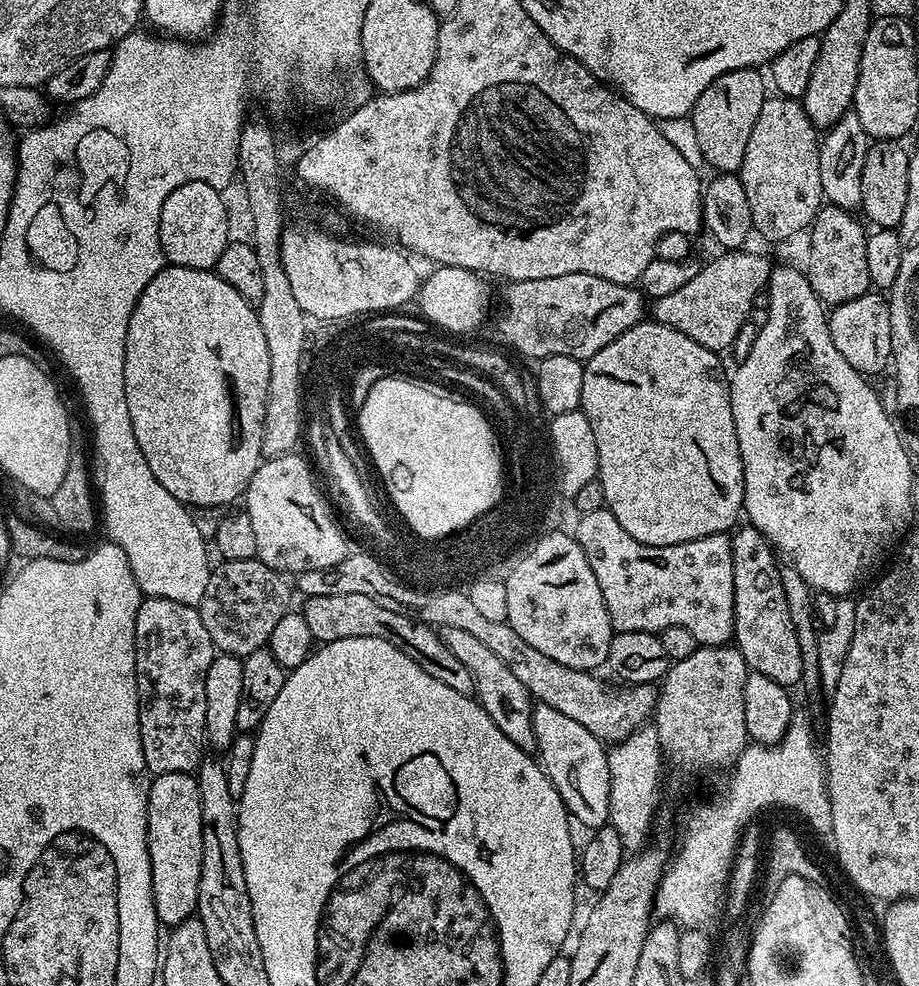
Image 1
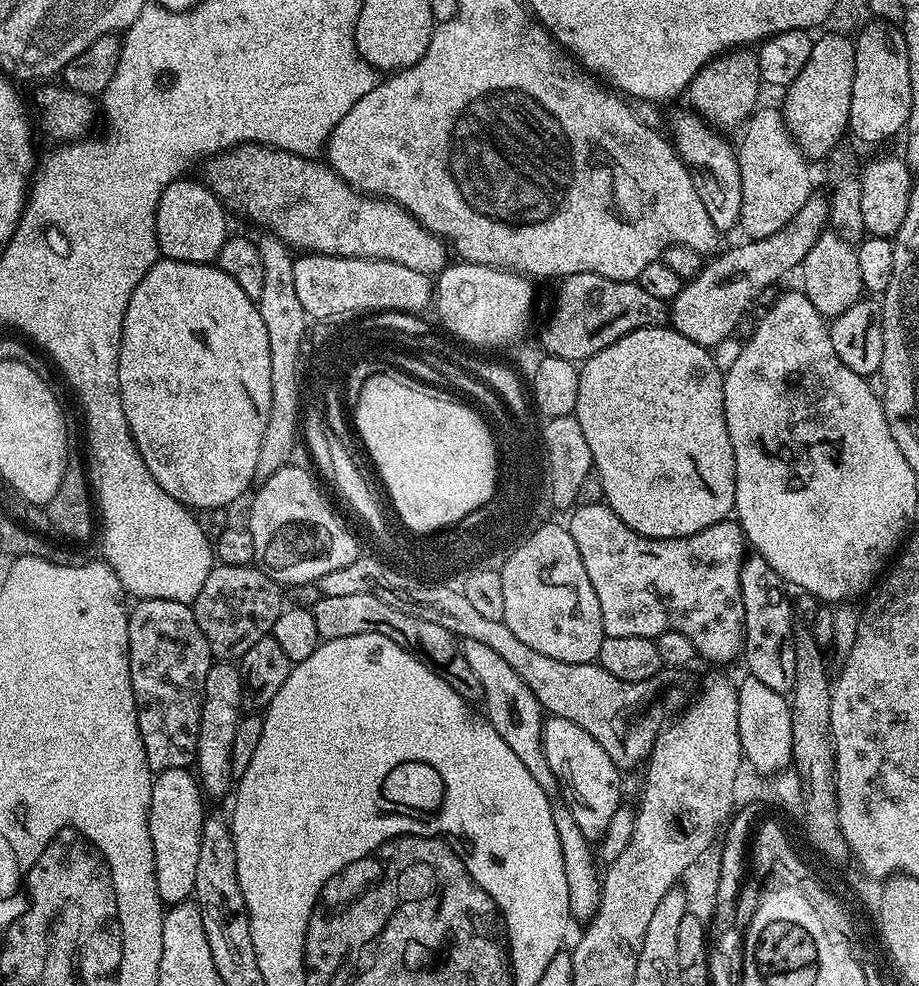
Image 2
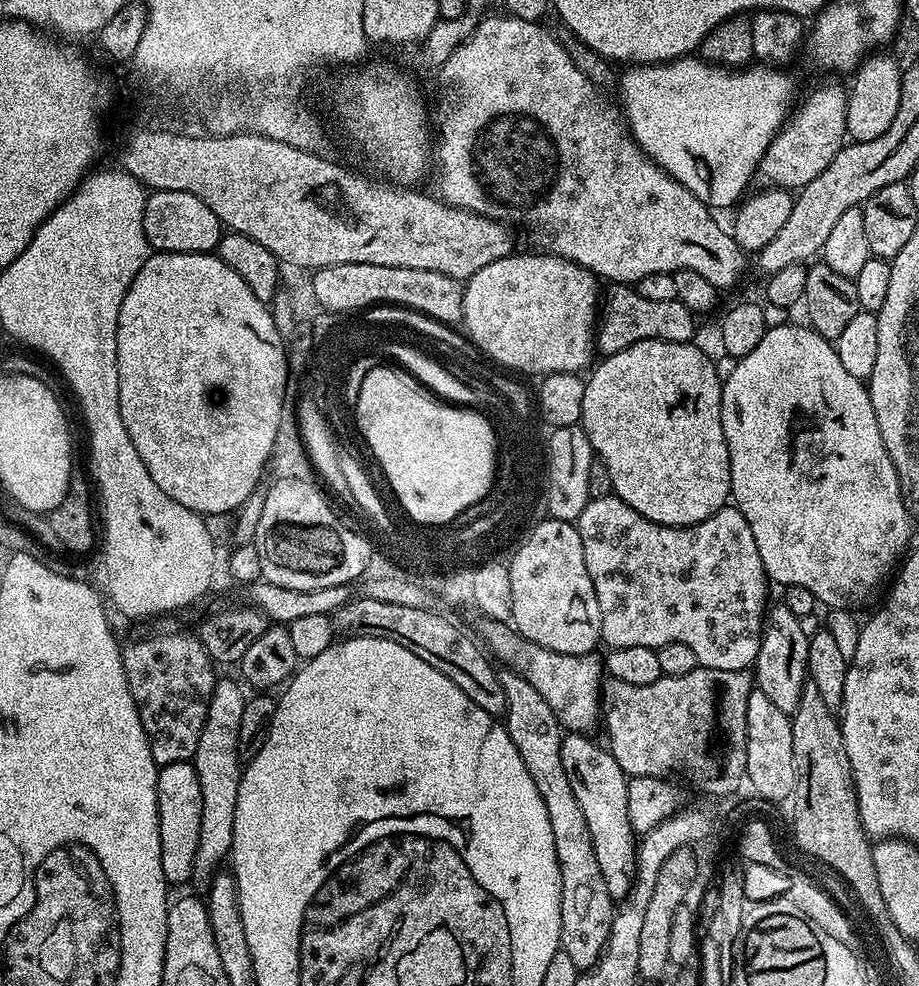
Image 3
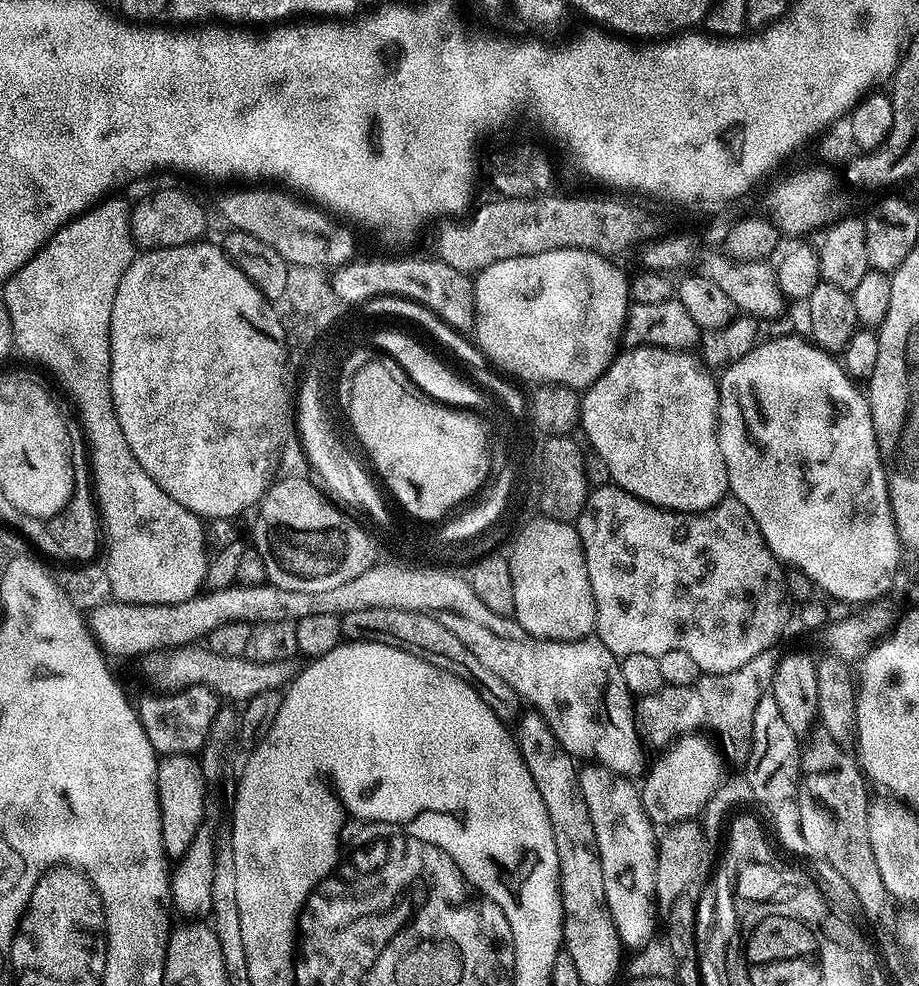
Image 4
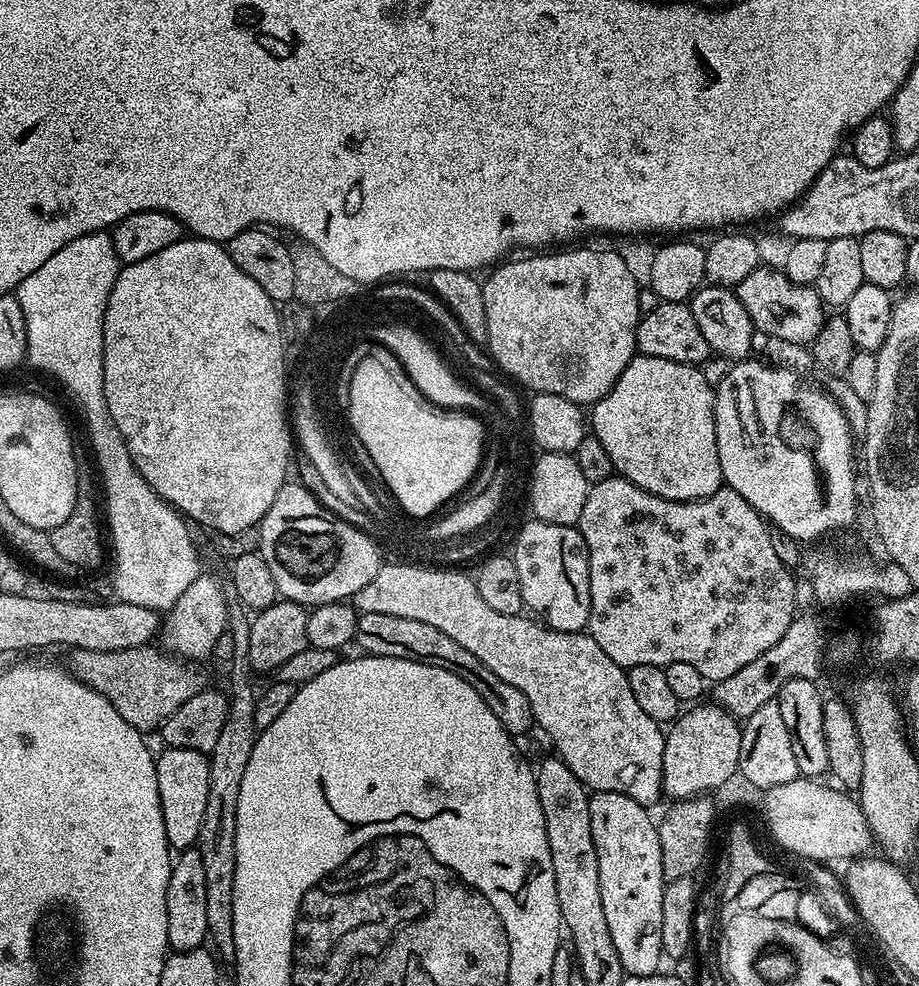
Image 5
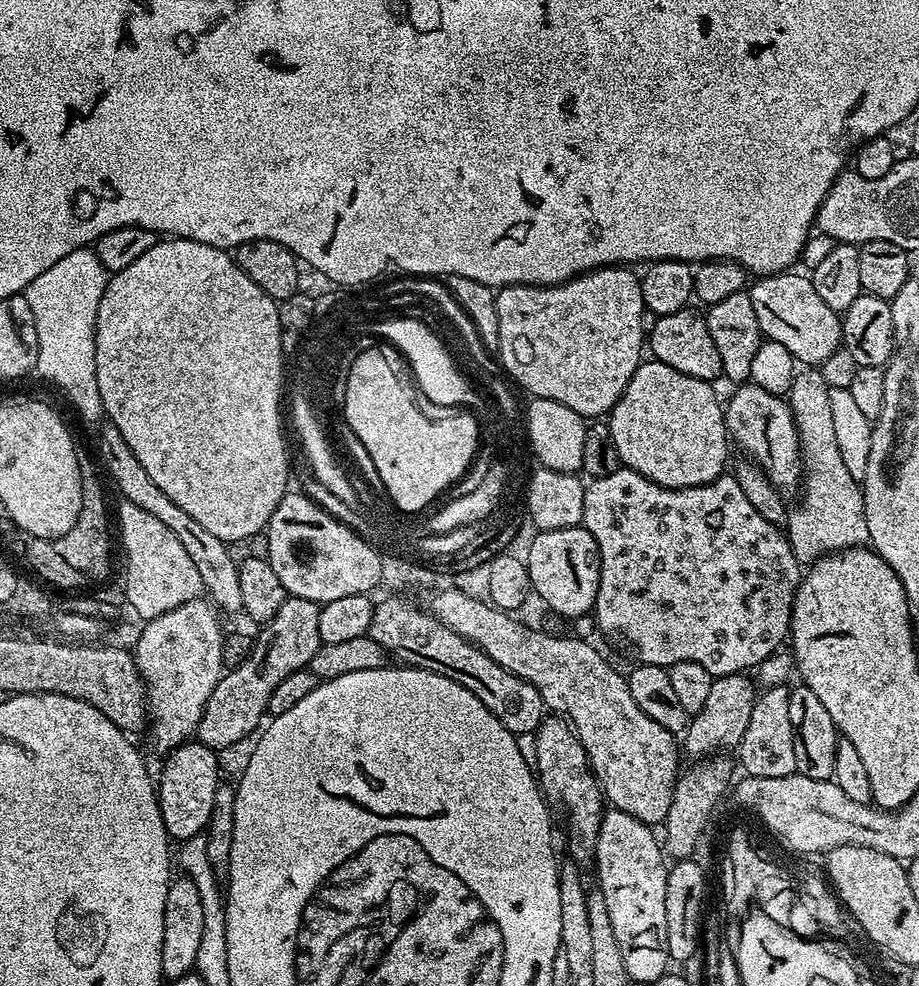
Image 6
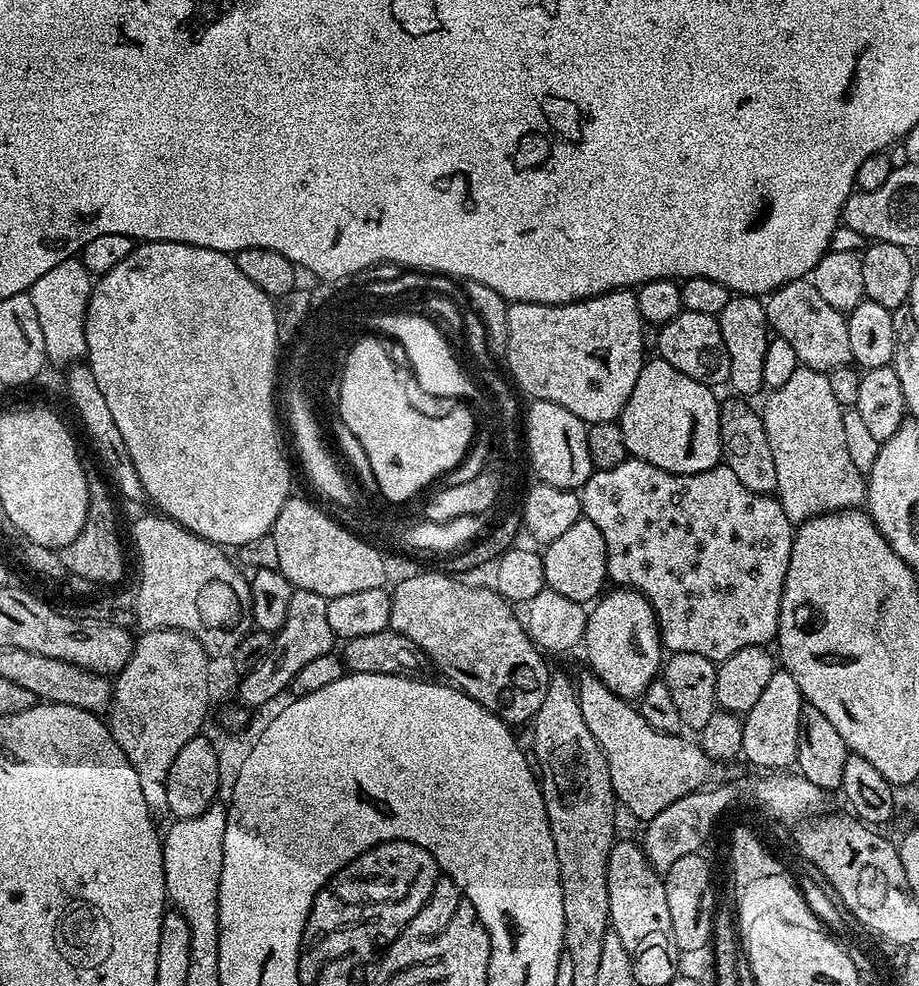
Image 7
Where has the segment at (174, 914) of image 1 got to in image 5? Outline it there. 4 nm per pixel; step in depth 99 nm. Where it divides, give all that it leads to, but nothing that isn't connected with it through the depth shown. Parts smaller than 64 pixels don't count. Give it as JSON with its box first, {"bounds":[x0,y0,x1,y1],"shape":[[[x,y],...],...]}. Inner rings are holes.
{"bounds":[156,747,209,850],"shape":[[[165,747],[163,751],[164,753],[156,756],[156,777],[158,778],[158,798],[162,806],[162,822],[166,826],[169,849],[183,850],[193,847],[199,838],[199,830],[206,809],[206,794],[209,793],[209,757],[205,753],[189,748]]]}

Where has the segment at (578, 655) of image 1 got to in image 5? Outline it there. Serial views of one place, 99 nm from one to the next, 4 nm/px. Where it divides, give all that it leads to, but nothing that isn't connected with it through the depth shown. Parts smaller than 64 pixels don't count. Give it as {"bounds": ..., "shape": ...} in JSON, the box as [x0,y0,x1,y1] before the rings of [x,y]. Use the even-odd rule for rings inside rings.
{"bounds":[510,519,590,632],"shape":[[[529,519],[529,524],[520,528],[516,545],[510,549],[514,566],[518,566],[518,582],[522,585],[525,609],[539,618],[547,627],[559,632],[582,632],[587,629],[590,618],[590,574],[588,573],[588,551],[579,527],[570,524],[551,524]]]}

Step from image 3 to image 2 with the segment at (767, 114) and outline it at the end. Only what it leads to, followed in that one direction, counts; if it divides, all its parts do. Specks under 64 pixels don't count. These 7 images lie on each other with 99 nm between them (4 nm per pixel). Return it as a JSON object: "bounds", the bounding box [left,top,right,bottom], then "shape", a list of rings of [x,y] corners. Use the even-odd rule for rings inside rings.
{"bounds":[674,115,740,233],"shape":[[[699,115],[680,116],[676,120],[676,140],[674,147],[681,160],[691,169],[694,186],[698,194],[704,197],[706,214],[714,222],[717,233],[728,232],[740,219],[740,171],[736,161],[736,152],[716,132],[711,132],[709,125]],[[708,172],[716,183],[716,189],[708,192]]]}

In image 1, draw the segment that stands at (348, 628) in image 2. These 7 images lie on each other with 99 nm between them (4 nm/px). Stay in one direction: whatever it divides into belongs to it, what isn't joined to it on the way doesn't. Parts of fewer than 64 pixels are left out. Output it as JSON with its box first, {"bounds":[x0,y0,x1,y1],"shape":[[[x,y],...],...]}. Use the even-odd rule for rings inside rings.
{"bounds":[302,594,476,696],"shape":[[[333,594],[322,598],[307,597],[303,601],[302,611],[306,618],[306,626],[310,626],[313,641],[320,644],[338,642],[342,638],[382,638],[386,642],[403,648],[410,658],[430,674],[430,678],[438,678],[438,682],[446,682],[450,690],[458,690],[458,694],[472,696],[476,690],[476,679],[462,666],[462,661],[451,653],[444,644],[441,635],[429,625],[421,624],[406,614],[398,614],[394,610],[386,610],[374,598],[366,598],[366,594]]]}

